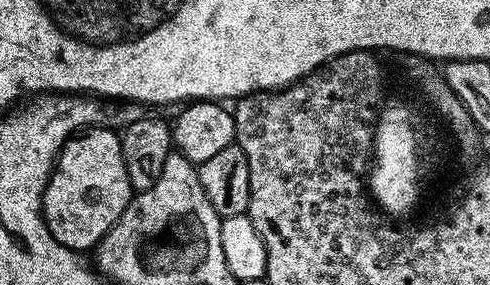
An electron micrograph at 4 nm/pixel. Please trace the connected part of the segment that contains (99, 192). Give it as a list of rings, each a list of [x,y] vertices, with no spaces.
[[[88,128],[71,138],[59,154],[43,192],[43,218],[57,243],[76,251],[91,251],[111,230],[130,203],[133,190],[121,155],[120,134],[113,129]]]

